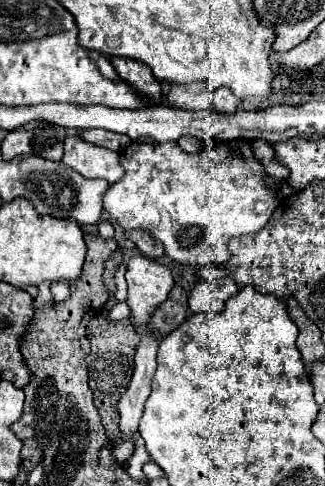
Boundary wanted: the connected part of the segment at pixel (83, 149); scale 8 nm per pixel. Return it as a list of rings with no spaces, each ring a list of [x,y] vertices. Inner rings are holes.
[[[77,135],[65,137],[63,163],[87,179],[107,179],[109,183],[117,183],[125,173],[119,165],[119,153],[87,143]]]

